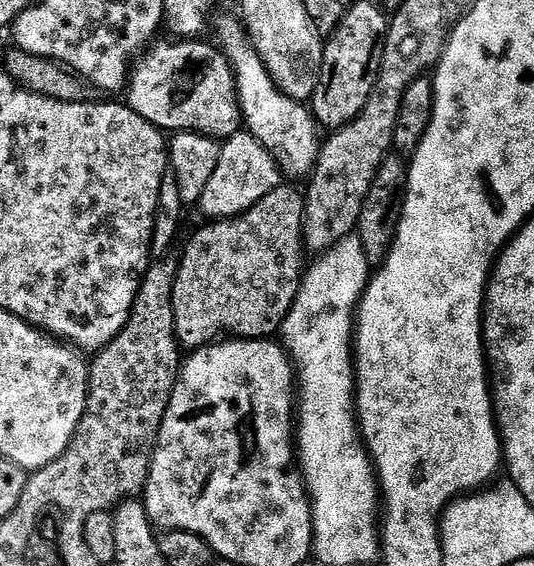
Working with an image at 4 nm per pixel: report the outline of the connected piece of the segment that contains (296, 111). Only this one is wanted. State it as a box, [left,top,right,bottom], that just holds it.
[218,17,320,179]

